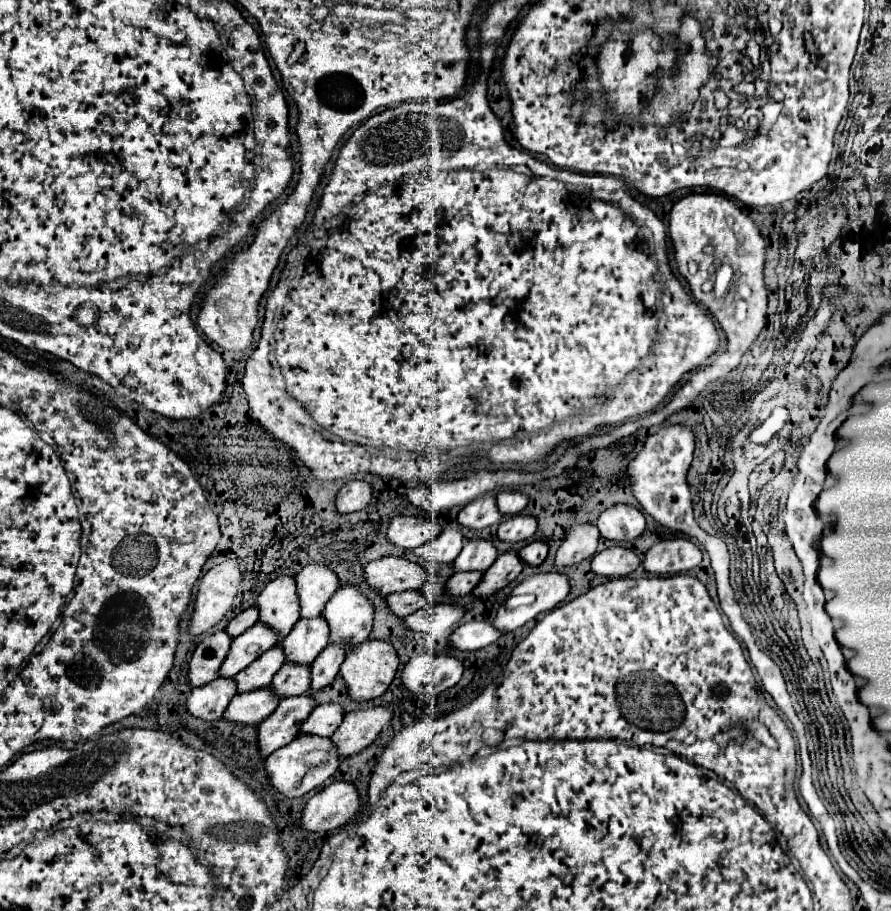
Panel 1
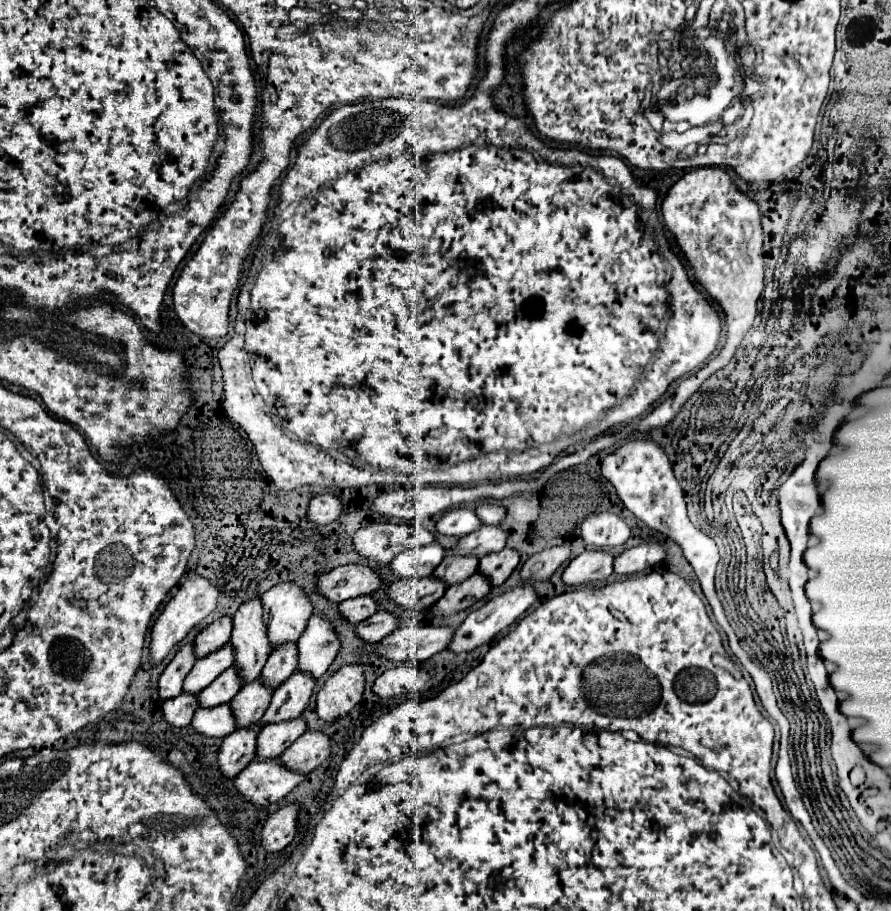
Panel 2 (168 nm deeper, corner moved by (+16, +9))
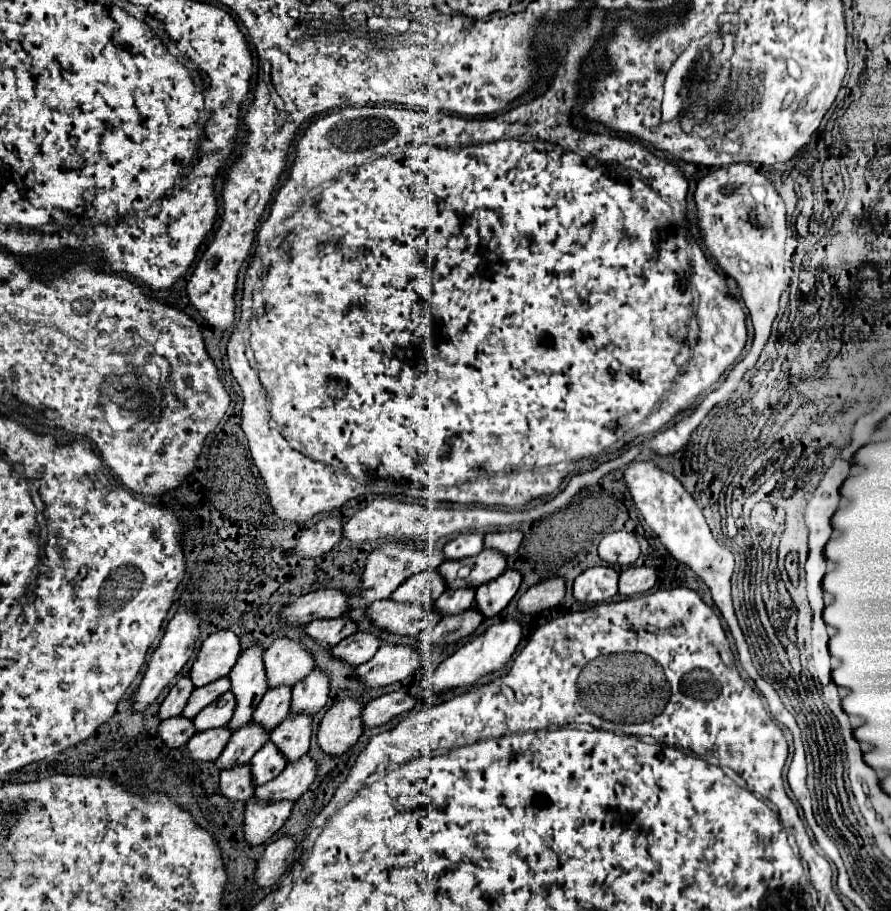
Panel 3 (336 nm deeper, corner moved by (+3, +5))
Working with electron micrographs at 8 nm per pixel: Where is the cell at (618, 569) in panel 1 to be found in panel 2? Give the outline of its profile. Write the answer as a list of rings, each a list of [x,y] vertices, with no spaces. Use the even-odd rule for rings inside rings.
[[[600,548],[584,550],[576,556],[564,570],[562,580],[566,586],[580,586],[580,584],[594,584],[604,582],[614,572],[614,556]]]

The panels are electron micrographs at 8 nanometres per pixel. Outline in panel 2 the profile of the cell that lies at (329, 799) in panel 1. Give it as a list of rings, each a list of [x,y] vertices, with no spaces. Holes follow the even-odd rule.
[[[290,802],[268,816],[264,830],[262,830],[262,846],[268,852],[278,852],[294,840],[298,814],[300,814],[300,804]]]

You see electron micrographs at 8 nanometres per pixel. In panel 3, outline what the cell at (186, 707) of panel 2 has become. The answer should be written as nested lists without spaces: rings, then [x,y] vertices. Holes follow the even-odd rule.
[[[177,716],[177,718],[169,718],[165,722],[161,722],[159,726],[159,736],[163,740],[163,744],[167,748],[181,748],[187,744],[187,740],[195,734],[195,728],[193,728],[193,722],[183,718],[183,716]]]

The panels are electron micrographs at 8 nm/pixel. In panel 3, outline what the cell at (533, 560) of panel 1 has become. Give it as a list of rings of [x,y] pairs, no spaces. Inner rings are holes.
[[[505,570],[497,580],[483,584],[475,594],[475,608],[485,616],[497,616],[515,596],[521,584],[521,574],[517,570]]]

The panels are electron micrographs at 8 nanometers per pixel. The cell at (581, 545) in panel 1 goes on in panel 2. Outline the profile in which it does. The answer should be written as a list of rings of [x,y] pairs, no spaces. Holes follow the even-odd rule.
[[[560,544],[560,546],[552,546],[548,550],[542,550],[538,554],[532,554],[524,562],[520,574],[522,574],[522,578],[526,582],[528,580],[532,580],[532,582],[536,582],[536,580],[548,580],[554,574],[554,570],[562,562],[566,562],[570,558],[570,552],[572,552],[570,544]]]

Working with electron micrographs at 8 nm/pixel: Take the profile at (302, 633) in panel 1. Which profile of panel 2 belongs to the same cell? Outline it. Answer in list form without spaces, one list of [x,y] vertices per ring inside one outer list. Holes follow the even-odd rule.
[[[284,644],[284,648],[276,648],[276,652],[270,652],[260,676],[266,680],[266,684],[278,688],[294,670],[296,670],[296,644]]]

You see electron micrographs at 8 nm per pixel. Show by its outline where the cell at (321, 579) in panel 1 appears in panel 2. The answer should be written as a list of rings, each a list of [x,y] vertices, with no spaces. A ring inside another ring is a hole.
[[[278,582],[262,594],[262,604],[272,648],[288,640],[296,642],[312,616],[312,602],[298,582]]]

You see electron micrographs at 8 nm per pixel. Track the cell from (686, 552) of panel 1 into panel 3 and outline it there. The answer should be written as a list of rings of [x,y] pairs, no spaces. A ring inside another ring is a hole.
[[[645,566],[627,568],[619,576],[619,594],[625,598],[643,594],[653,588],[655,580],[657,580],[657,574],[653,568],[645,568]]]

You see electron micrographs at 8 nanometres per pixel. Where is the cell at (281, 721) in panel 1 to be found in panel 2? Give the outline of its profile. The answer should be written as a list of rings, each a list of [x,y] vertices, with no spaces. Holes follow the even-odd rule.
[[[254,724],[252,728],[238,728],[232,734],[228,734],[220,746],[220,754],[218,754],[218,764],[220,770],[228,776],[234,778],[238,776],[238,772],[254,760],[256,754],[256,740],[260,734],[260,728],[264,728],[266,724]]]

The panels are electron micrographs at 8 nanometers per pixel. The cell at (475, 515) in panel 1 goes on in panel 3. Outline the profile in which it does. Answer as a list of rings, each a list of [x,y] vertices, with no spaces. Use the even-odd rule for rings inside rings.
[[[463,532],[445,544],[445,560],[463,560],[469,556],[477,556],[483,550],[483,534],[479,532]]]

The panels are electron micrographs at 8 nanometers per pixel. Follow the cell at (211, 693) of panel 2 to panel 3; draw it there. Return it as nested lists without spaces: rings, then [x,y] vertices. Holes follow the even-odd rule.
[[[225,692],[221,698],[215,700],[215,704],[203,708],[203,712],[193,720],[195,732],[205,732],[225,726],[233,718],[233,712],[235,712],[233,692]]]

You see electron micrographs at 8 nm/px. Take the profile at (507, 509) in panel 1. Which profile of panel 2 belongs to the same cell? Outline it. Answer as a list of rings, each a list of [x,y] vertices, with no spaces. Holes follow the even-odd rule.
[[[480,502],[476,504],[476,514],[482,518],[484,524],[500,524],[506,514],[506,508],[498,502]]]

